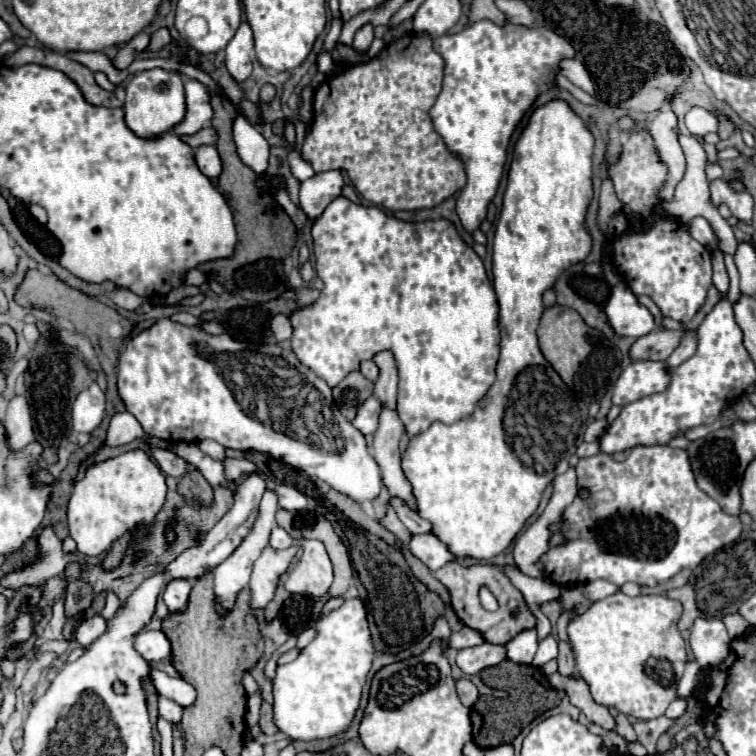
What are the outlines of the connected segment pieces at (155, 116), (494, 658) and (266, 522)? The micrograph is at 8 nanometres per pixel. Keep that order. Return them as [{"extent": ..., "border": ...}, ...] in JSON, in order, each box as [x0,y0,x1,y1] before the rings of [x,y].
[{"extent":[124,69,186,139],"border":[[[150,69],[136,73],[130,83],[126,85],[126,99],[124,99],[124,113],[126,125],[142,139],[152,139],[162,133],[168,133],[180,119],[184,119],[186,103],[184,103],[184,81],[174,71],[164,69]]]},{"extent":[456,643,506,675],"border":[[[482,643],[482,645],[478,645],[478,647],[460,649],[456,661],[458,661],[458,667],[460,667],[466,675],[476,675],[476,673],[480,673],[484,667],[498,665],[504,657],[506,657],[506,647]]]},{"extent":[214,489,278,615],"border":[[[266,489],[266,493],[262,495],[260,507],[258,507],[258,517],[252,525],[252,531],[242,539],[242,543],[236,547],[236,551],[224,561],[220,563],[220,567],[214,569],[214,593],[216,593],[216,609],[226,615],[228,609],[234,603],[234,597],[238,595],[238,591],[242,591],[244,587],[248,587],[248,579],[250,579],[250,571],[254,561],[258,559],[260,551],[264,551],[264,547],[268,547],[268,539],[270,539],[270,531],[274,527],[274,515],[278,511],[278,495],[272,489]]]}]

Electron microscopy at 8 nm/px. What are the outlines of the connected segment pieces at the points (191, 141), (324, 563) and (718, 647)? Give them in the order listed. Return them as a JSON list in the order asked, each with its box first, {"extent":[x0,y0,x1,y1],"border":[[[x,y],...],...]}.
[{"extent":[180,125,218,149],"border":[[[206,125],[198,133],[194,133],[194,135],[182,135],[180,139],[184,143],[188,143],[192,149],[196,149],[200,145],[214,145],[216,139],[218,139],[218,135],[216,135],[216,129],[212,125]]]},{"extent":[284,539,332,595],"border":[[[304,539],[304,555],[300,563],[290,571],[284,587],[290,593],[324,595],[332,585],[332,565],[328,553],[320,541]]]},{"extent":[690,619,730,669],"border":[[[696,619],[690,629],[690,647],[704,669],[718,665],[730,653],[730,637],[722,619]]]}]

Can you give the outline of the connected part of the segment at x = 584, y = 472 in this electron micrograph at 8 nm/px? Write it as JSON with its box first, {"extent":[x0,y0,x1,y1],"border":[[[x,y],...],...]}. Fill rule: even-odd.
{"extent":[542,445,742,587],"border":[[[668,445],[632,447],[624,461],[616,461],[608,453],[598,453],[580,459],[576,473],[578,487],[588,487],[590,497],[586,501],[574,499],[574,503],[566,507],[562,513],[562,531],[566,541],[542,557],[546,577],[558,585],[604,579],[614,585],[634,581],[638,585],[652,587],[654,583],[668,581],[682,569],[696,569],[706,555],[732,545],[742,533],[740,519],[726,515],[712,497],[698,489],[688,453],[684,449],[674,449]]]}

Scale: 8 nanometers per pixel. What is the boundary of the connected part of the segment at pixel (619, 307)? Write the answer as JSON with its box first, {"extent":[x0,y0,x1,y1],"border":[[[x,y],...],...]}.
{"extent":[604,283,654,339],"border":[[[618,283],[612,287],[612,293],[604,303],[604,313],[610,327],[618,335],[638,339],[654,329],[652,313],[642,303],[638,303],[636,295],[626,283]]]}

